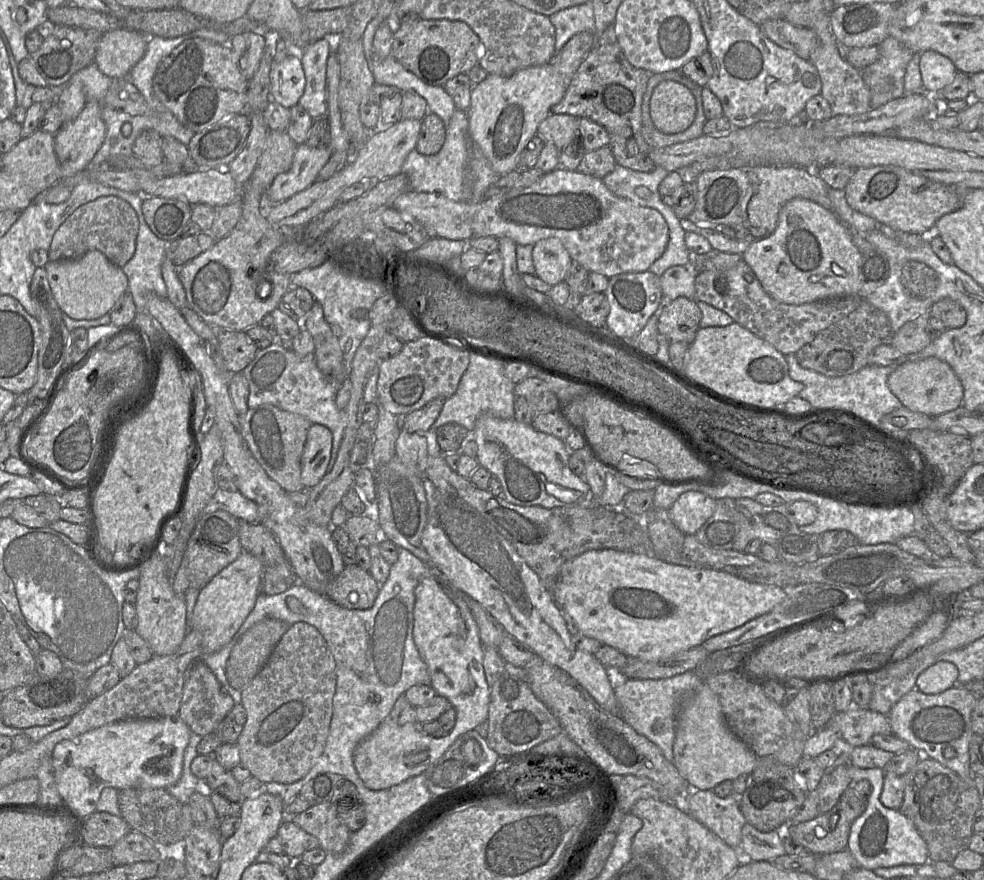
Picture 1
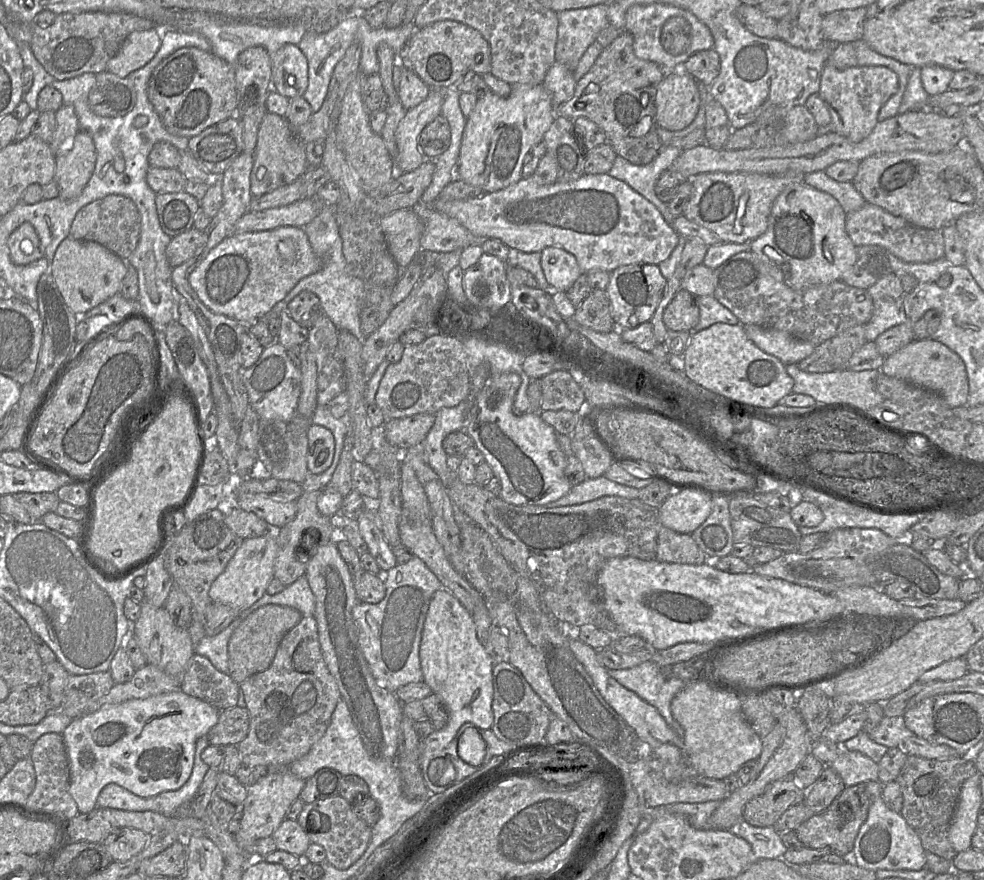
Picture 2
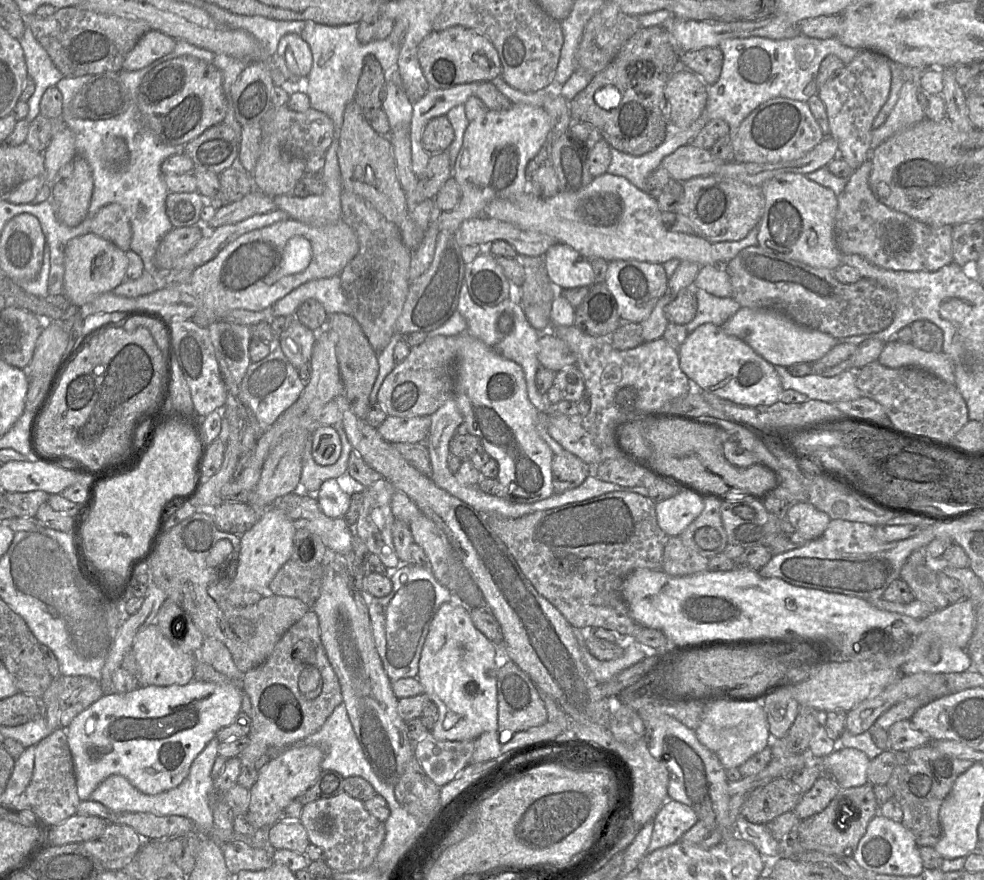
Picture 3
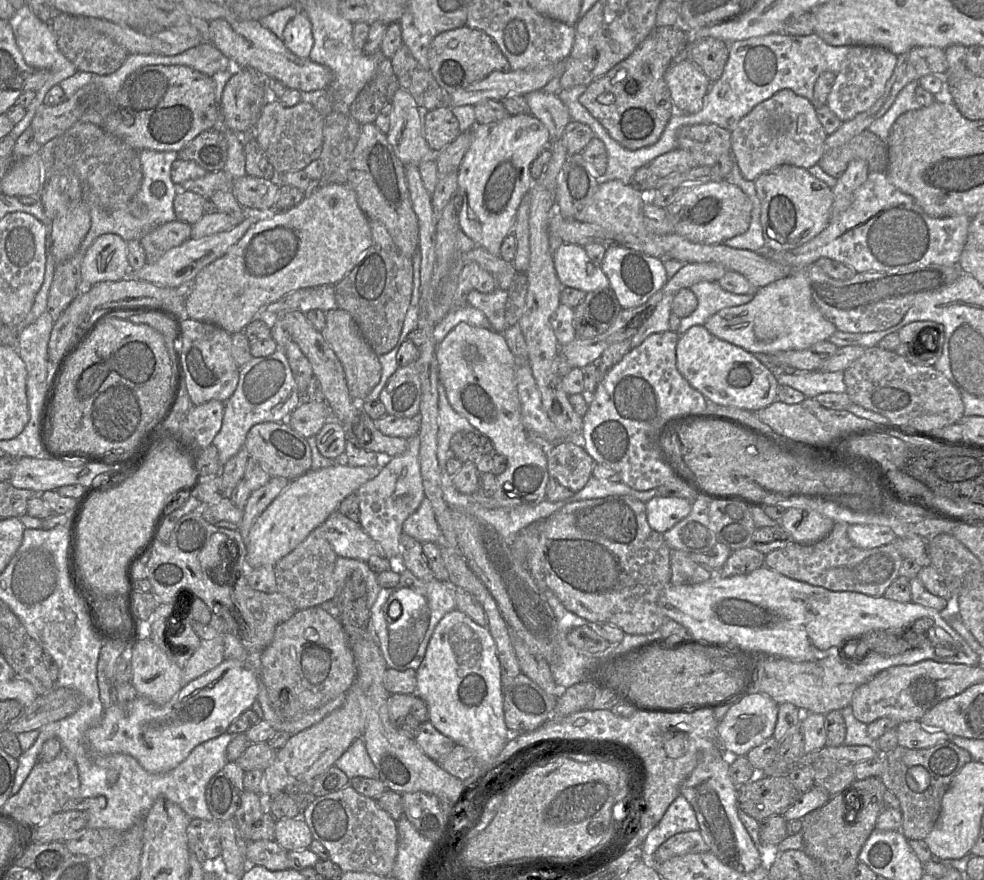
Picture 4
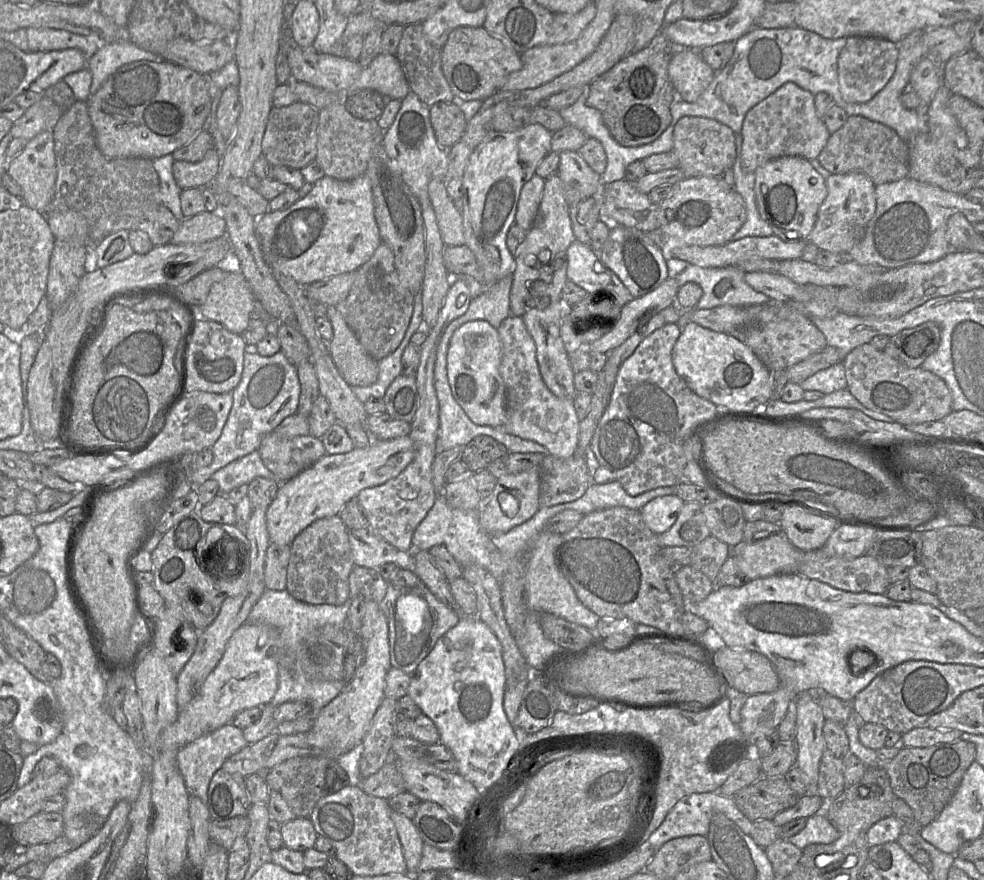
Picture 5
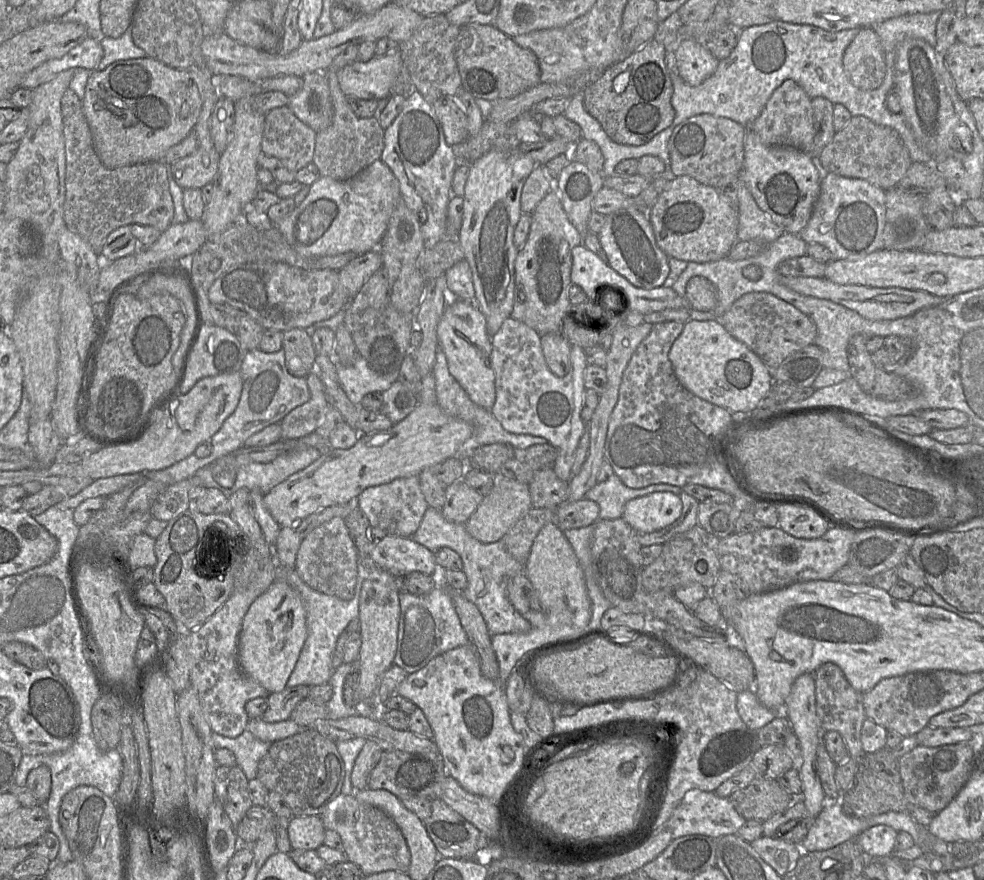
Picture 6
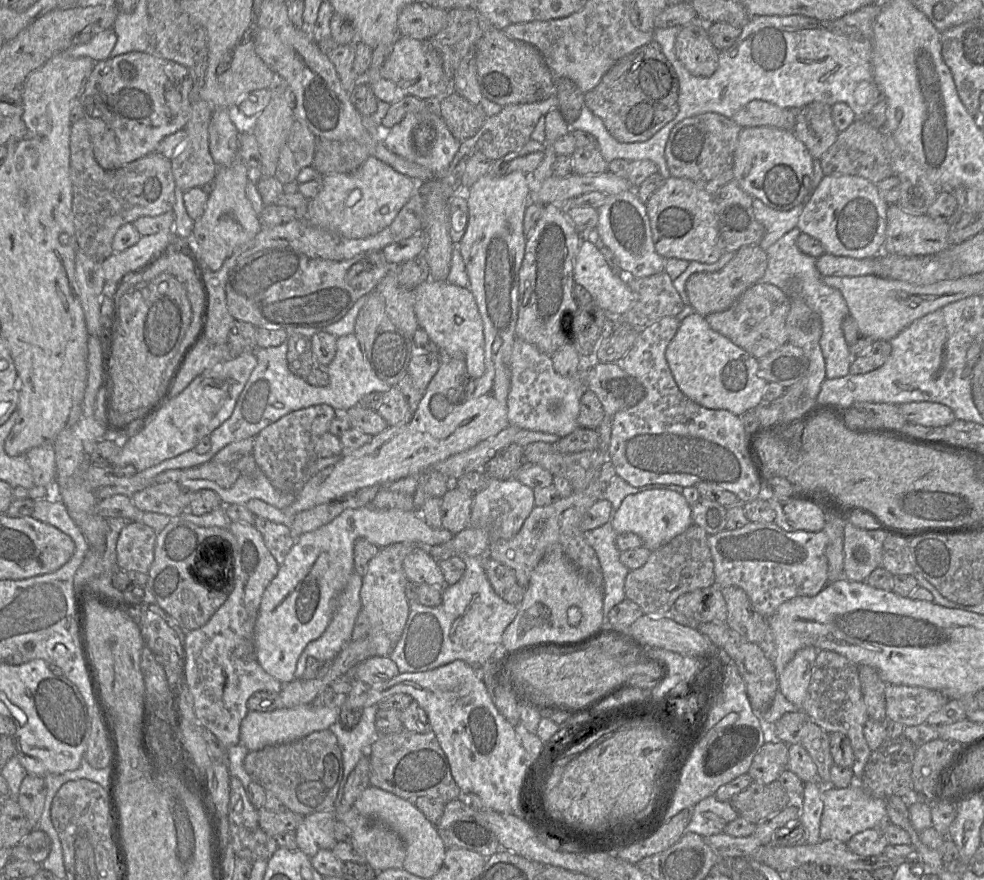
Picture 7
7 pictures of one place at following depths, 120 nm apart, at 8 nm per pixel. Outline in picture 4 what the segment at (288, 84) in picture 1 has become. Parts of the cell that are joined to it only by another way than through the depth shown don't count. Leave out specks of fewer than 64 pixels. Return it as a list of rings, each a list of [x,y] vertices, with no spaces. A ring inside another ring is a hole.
[[[301,9],[286,25],[283,31],[283,42],[296,56],[309,57],[314,44],[312,26],[311,21]]]

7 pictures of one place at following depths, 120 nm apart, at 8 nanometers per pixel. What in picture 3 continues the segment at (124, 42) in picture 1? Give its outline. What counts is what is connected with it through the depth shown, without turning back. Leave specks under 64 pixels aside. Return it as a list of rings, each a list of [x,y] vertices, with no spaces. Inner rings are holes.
[[[151,30],[137,42],[123,62],[122,70],[136,71],[169,54],[176,40],[162,32]]]

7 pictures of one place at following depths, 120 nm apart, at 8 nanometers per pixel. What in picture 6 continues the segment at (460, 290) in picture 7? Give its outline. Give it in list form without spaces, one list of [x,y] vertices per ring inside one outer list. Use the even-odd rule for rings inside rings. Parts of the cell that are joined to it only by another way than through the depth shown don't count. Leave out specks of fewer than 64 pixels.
[[[456,299],[448,304],[437,326],[439,347],[447,358],[448,369],[476,405],[490,410],[495,402],[495,373],[491,366],[492,339],[486,328],[486,318],[476,305],[476,301]]]

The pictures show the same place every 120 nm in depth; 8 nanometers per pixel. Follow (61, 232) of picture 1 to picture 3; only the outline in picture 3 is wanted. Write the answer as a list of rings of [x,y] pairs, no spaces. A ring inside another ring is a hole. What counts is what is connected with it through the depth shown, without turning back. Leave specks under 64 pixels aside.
[[[111,203],[102,207],[91,221],[93,233],[119,247],[124,252],[130,250],[132,229],[124,208]]]

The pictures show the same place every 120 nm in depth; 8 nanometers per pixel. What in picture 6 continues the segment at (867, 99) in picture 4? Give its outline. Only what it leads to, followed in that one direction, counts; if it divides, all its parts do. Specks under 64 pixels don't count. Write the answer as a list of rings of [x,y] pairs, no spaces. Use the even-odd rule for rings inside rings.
[[[871,27],[860,28],[843,55],[843,68],[849,81],[857,88],[874,90],[886,74],[882,43]]]

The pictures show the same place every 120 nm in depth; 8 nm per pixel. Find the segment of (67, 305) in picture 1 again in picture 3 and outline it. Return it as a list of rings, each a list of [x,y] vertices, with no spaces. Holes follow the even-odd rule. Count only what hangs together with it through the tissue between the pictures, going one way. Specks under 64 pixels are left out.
[[[87,233],[85,235],[75,237],[68,242],[65,248],[64,267],[63,294],[72,304],[77,307],[82,307],[98,295],[111,292],[125,281],[128,259],[126,257],[126,252],[113,243],[93,233]]]

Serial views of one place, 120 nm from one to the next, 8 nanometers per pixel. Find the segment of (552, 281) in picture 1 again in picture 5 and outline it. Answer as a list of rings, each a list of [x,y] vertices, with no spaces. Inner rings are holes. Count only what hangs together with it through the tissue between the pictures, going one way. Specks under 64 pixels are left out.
[[[574,241],[567,249],[567,279],[588,294],[606,293],[612,297],[627,297],[624,305],[634,299],[619,277],[600,260],[590,246]]]

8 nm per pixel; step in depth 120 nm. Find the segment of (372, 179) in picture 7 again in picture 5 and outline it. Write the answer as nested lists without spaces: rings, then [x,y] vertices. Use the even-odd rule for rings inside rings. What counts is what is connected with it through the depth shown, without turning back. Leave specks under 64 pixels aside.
[[[365,174],[353,180],[337,180],[324,175],[313,184],[312,190],[306,196],[289,208],[276,212],[267,211],[257,218],[255,232],[272,271],[288,275],[302,285],[356,271],[382,242],[374,215],[371,184]]]

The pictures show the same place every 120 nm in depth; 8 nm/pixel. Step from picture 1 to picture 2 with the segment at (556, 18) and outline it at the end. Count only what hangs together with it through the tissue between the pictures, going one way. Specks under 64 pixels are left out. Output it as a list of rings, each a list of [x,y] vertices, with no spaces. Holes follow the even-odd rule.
[[[607,4],[563,10],[557,18],[555,61],[574,71],[588,46],[609,24]]]

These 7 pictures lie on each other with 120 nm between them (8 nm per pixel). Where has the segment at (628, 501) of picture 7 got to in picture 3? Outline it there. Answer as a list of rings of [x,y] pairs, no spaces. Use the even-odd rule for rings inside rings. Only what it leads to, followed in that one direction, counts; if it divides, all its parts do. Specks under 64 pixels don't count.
[[[681,490],[675,496],[656,503],[658,525],[668,536],[679,536],[703,511],[704,500]]]

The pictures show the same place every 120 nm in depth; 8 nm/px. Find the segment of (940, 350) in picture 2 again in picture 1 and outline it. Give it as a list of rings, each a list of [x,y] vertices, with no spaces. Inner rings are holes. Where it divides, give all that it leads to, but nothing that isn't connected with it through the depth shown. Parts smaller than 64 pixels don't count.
[[[935,357],[900,364],[889,375],[888,386],[904,407],[931,417],[959,408],[964,398],[963,385],[954,370],[949,364]]]

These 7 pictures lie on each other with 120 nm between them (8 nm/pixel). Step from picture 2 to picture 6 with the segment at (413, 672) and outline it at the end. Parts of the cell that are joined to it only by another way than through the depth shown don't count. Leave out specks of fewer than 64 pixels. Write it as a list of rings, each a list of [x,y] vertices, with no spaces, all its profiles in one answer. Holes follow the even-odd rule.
[[[438,578],[438,586],[427,594],[399,592],[400,619],[394,664],[408,674],[426,666],[436,656],[451,649],[470,644],[447,592],[447,585]]]

